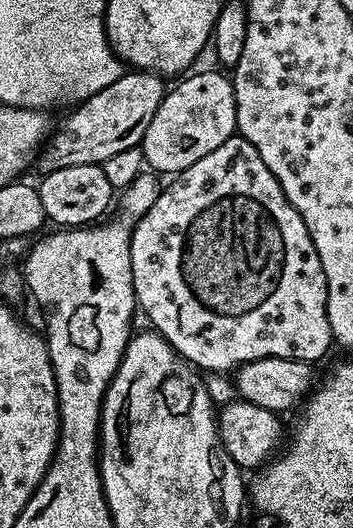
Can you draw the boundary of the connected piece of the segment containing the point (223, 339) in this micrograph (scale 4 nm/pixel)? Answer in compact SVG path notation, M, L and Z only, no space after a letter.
M234 136L229 138L223 144L219 144L219 148L215 148L211 152L207 152L207 156L203 156L203 160L195 160L195 164L191 164L191 168L181 171L172 179L170 186L166 185L161 191L161 195L155 200L155 204L151 204L151 208L146 214L137 221L137 225L133 227L133 239L131 240L131 276L133 277L133 291L137 297L137 306L143 313L149 317L149 322L154 331L160 334L162 338L169 341L170 346L185 359L186 362L194 367L205 370L229 370L236 371L238 366L242 366L244 362L251 360L259 360L260 358L290 358L291 360L299 360L310 364L317 364L317 361L328 352L329 346L334 345L333 333L329 327L327 320L327 280L323 272L323 264L319 260L319 252L315 252L315 244L309 235L307 224L303 224L303 220L299 216L299 212L295 212L293 205L285 199L283 188L279 188L279 180L275 180L275 176L271 176L271 168L267 168L267 164L263 164L263 156L259 156L259 152L255 152L255 148L246 138Z

